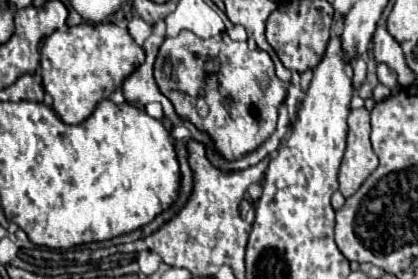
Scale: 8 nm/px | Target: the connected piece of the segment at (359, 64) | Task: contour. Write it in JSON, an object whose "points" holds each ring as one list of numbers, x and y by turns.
{"points":[[357,55,357,57,355,57,355,61,353,61,353,71,355,71,355,77,353,77,353,85,355,85,355,87,359,87,359,85,363,83,363,79,365,79,365,71,367,71,365,59,363,59,361,55]]}

